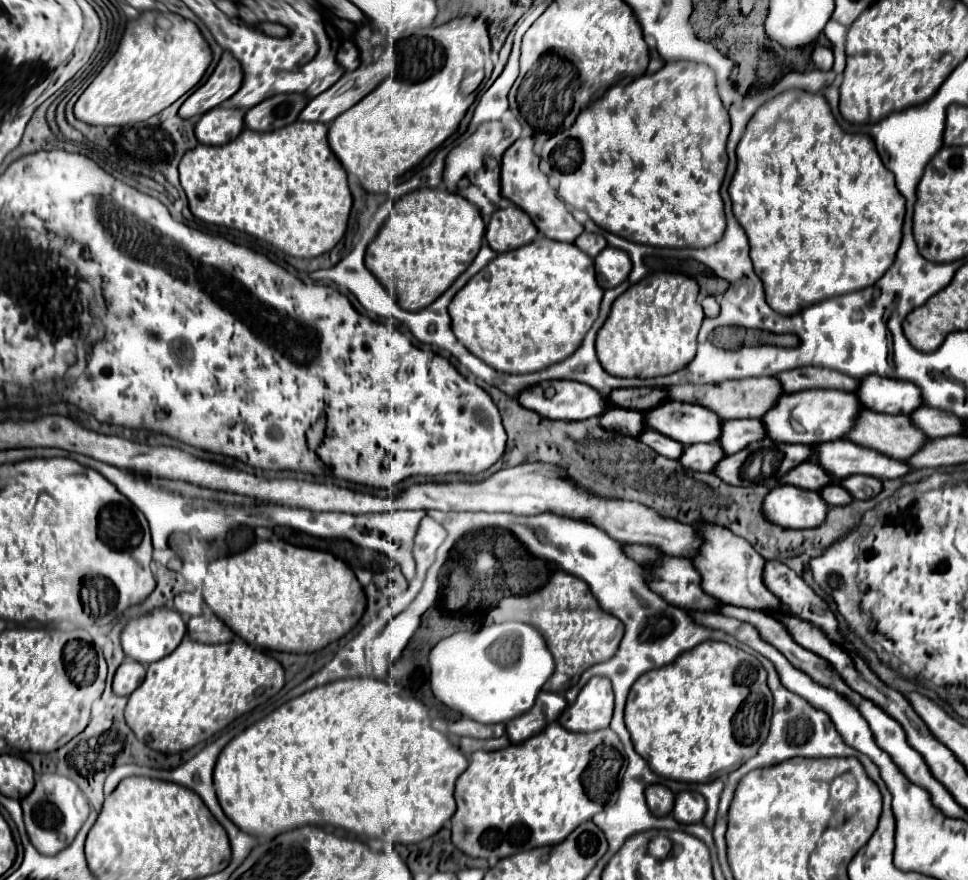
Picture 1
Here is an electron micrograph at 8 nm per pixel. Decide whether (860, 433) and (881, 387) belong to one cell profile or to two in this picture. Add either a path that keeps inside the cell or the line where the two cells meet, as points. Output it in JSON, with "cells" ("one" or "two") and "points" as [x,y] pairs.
{"cells":"two","points":[[862,409],[868,408],[872,411],[882,412],[883,414],[888,415],[909,415]]}

